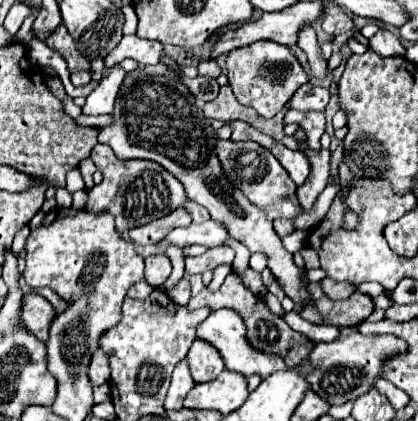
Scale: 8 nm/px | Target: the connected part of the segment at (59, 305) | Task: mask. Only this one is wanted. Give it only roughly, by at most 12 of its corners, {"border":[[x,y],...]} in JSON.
{"border":[[48,287],[34,288],[54,306],[57,314],[68,308],[65,302]]}

